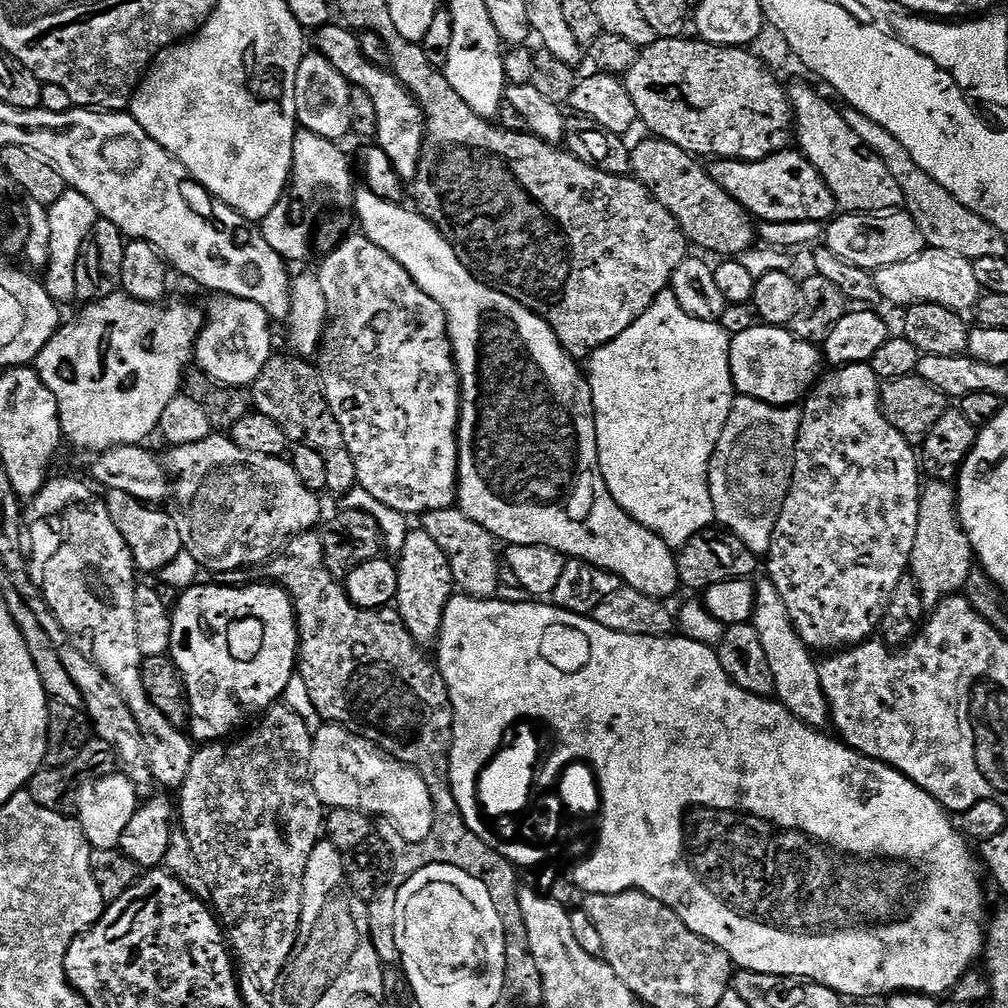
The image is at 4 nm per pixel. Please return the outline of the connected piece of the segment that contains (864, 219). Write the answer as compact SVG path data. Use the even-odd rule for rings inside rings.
M893 210L887 214L841 215L827 225L826 246L846 263L869 270L906 262L926 247L914 218L904 210Z

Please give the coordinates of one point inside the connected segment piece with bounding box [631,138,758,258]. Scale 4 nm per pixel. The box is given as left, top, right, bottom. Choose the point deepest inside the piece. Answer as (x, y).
(707, 215)

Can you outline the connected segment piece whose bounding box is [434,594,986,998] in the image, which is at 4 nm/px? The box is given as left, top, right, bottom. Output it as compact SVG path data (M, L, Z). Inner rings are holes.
M456 594L449 600L446 610L442 614L442 626L439 636L436 638L434 651L436 651L434 663L440 669L442 678L448 687L456 719L452 727L452 749L448 755L448 773L452 783L452 793L458 802L458 810L462 814L466 826L470 826L470 830L474 834L478 834L478 838L482 838L486 845L498 850L498 854L506 857L511 864L524 869L530 867L531 864L544 864L547 860L561 860L566 867L572 868L570 879L586 894L593 892L618 894L633 890L650 894L650 898L658 898L658 902L670 906L670 910L674 910L674 914L678 914L678 918L682 918L682 922L686 922L686 926L690 926L690 930L694 930L694 934L706 938L714 946L722 949L732 959L733 965L737 969L765 972L775 976L799 976L805 980L818 982L822 986L830 986L830 990L840 993L844 998L849 998L848 996L887 998L893 994L905 992L944 998L952 992L964 975L973 971L975 964L972 963L975 960L977 963L981 959L986 939L984 888L976 881L976 872L972 869L972 852L968 849L969 841L961 835L957 825L956 828L952 825L953 817L934 797L926 794L926 790L922 790L917 784L910 782L910 778L906 778L890 765L855 752L839 739L831 740L830 737L824 736L828 734L821 734L817 729L802 723L794 714L790 714L790 710L786 710L786 706L779 700L742 690L742 686L735 684L730 678L730 674L726 674L726 670L722 670L719 651L713 645L694 642L679 634L662 638L650 638L638 634L618 634L614 630L606 630L606 626L598 626L596 620L567 612L551 602L533 602L531 599L526 602L506 602L495 598L479 600L473 596Z

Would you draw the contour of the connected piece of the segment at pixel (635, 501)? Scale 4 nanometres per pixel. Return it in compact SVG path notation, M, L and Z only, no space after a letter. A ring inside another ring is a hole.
M665 290L630 327L622 330L622 334L618 334L618 338L614 338L614 342L602 346L586 360L586 375L596 411L598 462L600 463L600 473L606 482L606 490L610 490L614 502L627 516L634 518L642 526L646 526L646 530L658 534L658 538L662 538L662 542L666 542L673 550L683 548L686 542L690 542L690 538L694 538L694 534L713 527L716 518L714 502L710 498L710 486L708 485L708 463L718 446L718 438L726 426L726 418L730 418L732 403L736 401L738 395L731 376L731 342L732 337L728 335L725 328L720 327L717 321L699 320L686 314L686 310L682 310L682 306L678 306L678 298L674 298L672 291Z

